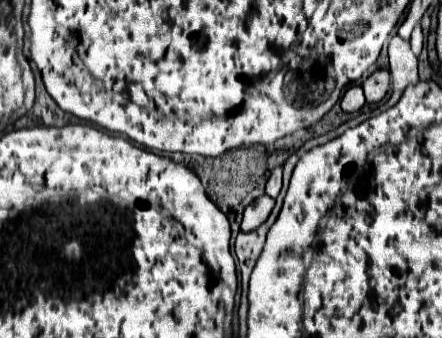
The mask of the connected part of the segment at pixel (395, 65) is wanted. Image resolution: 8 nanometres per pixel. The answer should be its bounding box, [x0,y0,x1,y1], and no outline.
[382,34,418,110]

